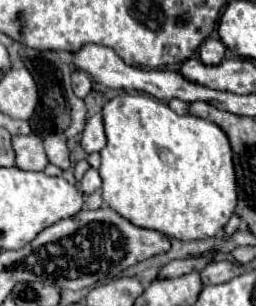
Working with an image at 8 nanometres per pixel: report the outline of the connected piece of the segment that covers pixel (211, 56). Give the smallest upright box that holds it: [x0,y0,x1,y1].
[199,37,225,65]

